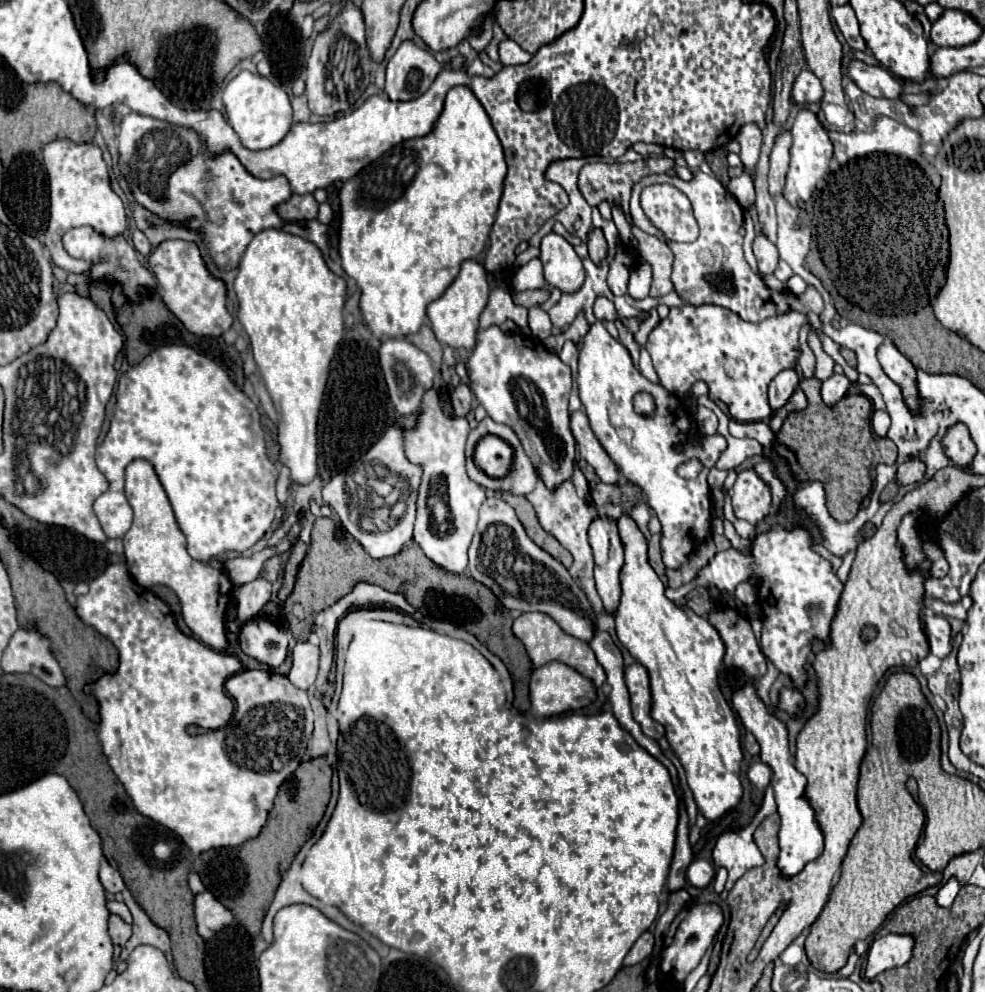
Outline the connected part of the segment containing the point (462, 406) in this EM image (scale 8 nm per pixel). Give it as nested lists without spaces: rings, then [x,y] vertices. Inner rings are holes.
[[[458,384],[458,386],[452,390],[450,400],[452,400],[454,418],[466,416],[466,414],[472,410],[472,390],[470,390],[470,386],[468,386],[468,384]]]

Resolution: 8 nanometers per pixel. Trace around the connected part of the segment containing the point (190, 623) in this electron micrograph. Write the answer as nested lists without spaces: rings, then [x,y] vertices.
[[[134,460],[126,466],[126,498],[134,510],[134,522],[124,534],[124,552],[128,568],[134,570],[134,580],[140,586],[164,584],[170,590],[174,590],[174,594],[180,600],[182,618],[186,626],[206,646],[222,652],[228,644],[224,612],[232,590],[230,578],[222,568],[202,564],[188,556],[186,538],[176,524],[168,496],[150,462]]]

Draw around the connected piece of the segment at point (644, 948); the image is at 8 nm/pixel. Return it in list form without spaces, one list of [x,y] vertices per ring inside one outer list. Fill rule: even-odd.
[[[644,932],[644,934],[636,940],[636,944],[630,948],[630,952],[626,954],[622,966],[634,966],[634,964],[640,964],[642,960],[646,960],[646,958],[650,956],[652,946],[654,946],[654,936],[652,936],[652,932]]]

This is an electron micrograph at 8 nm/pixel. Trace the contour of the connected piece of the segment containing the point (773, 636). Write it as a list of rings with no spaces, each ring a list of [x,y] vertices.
[[[804,528],[766,532],[752,540],[752,556],[742,556],[738,550],[730,548],[714,556],[694,580],[680,586],[678,590],[666,588],[666,596],[672,602],[684,602],[686,594],[698,586],[716,586],[724,592],[734,592],[740,582],[746,582],[748,576],[758,574],[758,596],[764,608],[764,628],[760,638],[762,654],[786,676],[792,678],[796,686],[802,686],[806,680],[804,664],[812,654],[812,640],[828,640],[830,622],[836,614],[836,606],[842,594],[842,582],[832,572],[830,562],[820,558],[812,550],[810,534]]]

